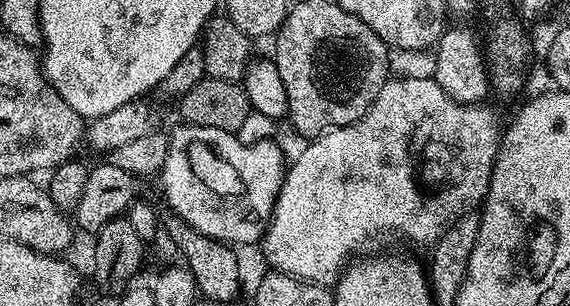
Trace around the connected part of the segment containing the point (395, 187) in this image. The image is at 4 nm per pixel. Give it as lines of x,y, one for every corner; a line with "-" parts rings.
428,77
428,79
389,78
388,83
382,85
382,89
376,100
370,105
370,109
358,122
345,127
334,127
332,130
316,136
293,163
291,160
290,166
284,173
280,196
277,197
272,216
268,219
268,228
264,230
262,248
264,247
264,259
269,263
267,266
271,270
281,271
284,275
292,275
296,279
306,279
309,283
332,285
343,275
344,269
349,266
350,261
357,257
367,256
369,253
376,253
372,251
386,246
392,238
409,239
412,243
435,244
451,223
456,222
461,215
467,215
473,209
479,208
485,197
488,196
488,186
492,180
496,155
500,152
501,138
502,122
500,123
499,117
488,108
488,105
454,101
432,77

